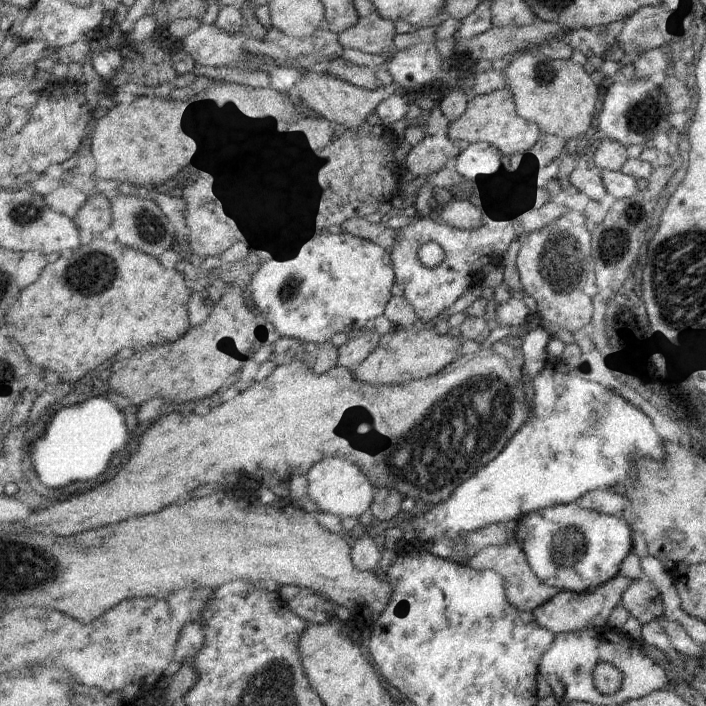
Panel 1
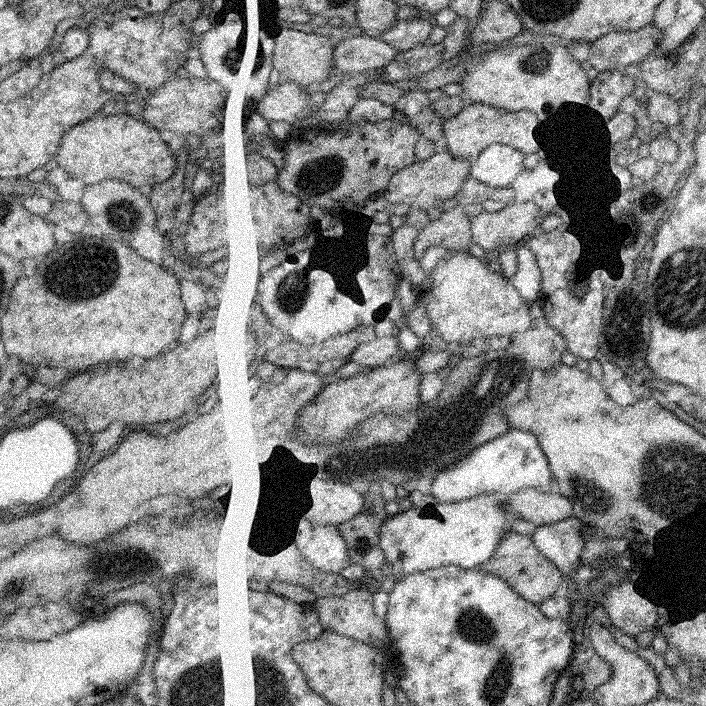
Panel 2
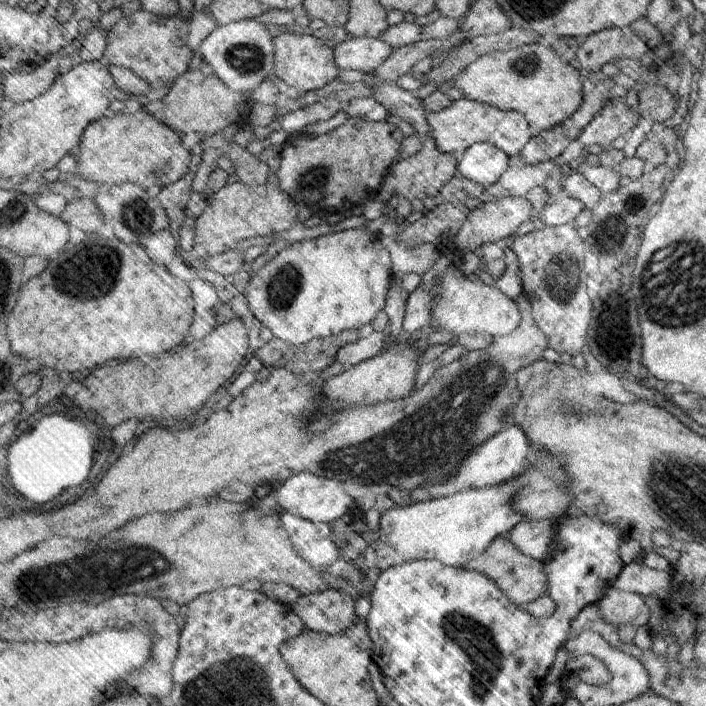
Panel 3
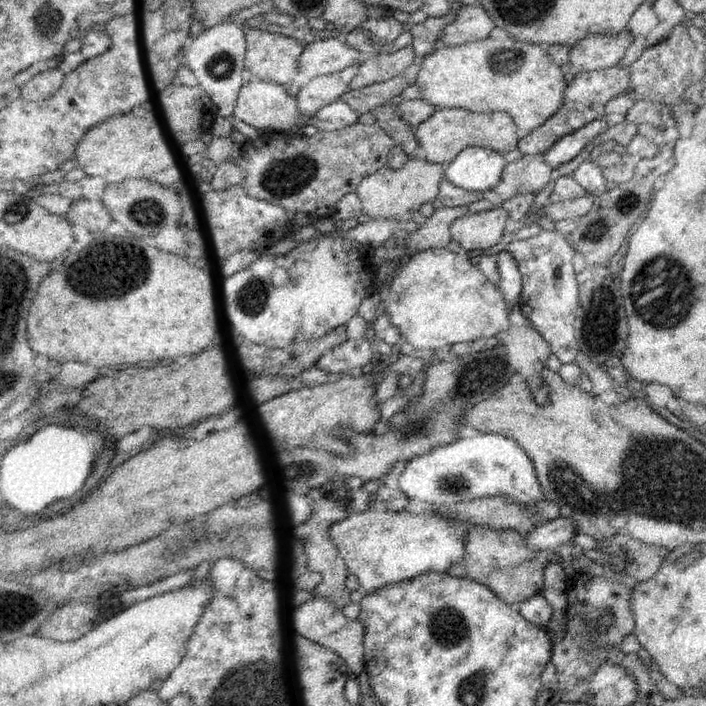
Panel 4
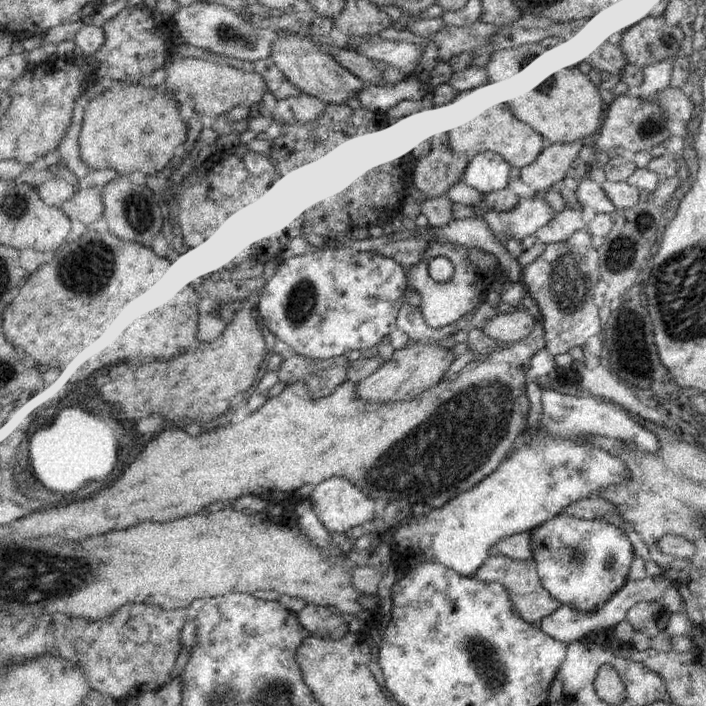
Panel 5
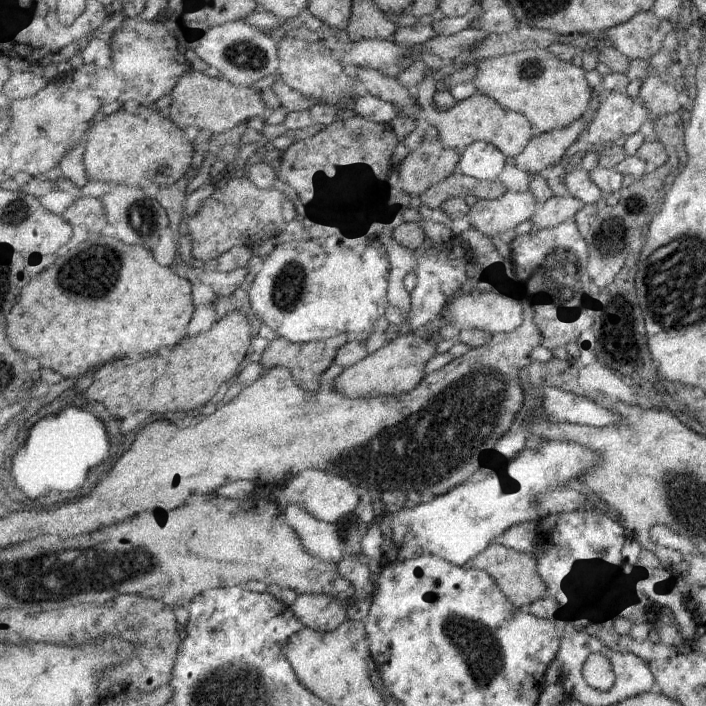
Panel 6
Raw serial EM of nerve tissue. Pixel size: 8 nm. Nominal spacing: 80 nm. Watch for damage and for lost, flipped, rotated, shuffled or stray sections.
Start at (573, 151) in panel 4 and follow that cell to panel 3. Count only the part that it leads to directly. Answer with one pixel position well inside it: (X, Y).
(616, 120)

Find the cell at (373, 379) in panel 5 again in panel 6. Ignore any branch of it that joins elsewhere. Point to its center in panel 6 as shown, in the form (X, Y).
(398, 369)

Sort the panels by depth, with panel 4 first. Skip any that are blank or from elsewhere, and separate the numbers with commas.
4, 2, 3, 6, 5, 1

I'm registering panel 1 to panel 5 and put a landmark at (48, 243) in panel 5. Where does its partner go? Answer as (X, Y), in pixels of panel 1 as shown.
(51, 248)

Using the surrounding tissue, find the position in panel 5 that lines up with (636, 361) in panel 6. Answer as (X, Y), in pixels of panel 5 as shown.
(642, 370)

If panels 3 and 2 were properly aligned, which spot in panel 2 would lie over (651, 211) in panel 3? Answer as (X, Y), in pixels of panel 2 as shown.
(667, 212)

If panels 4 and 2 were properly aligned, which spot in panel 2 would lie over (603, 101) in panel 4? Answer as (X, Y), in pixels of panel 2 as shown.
(620, 100)

